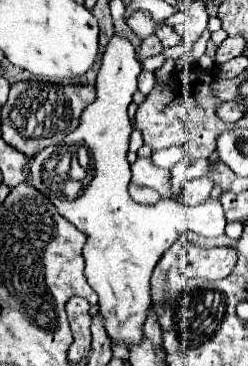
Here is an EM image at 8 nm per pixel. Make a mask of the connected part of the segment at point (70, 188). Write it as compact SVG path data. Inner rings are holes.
M113 36L97 72L97 98L83 110L77 130L67 134L63 142L47 146L47 150L29 162L33 188L43 192L63 218L87 234L87 244L83 248L87 282L99 294L99 310L105 318L107 334L113 342L125 346L141 340L141 326L151 306L149 278L163 252L185 230L199 236L223 236L227 224L223 206L210 197L196 207L175 200L159 200L153 206L141 206L131 200L127 192L131 180L127 150L133 124L127 116L127 106L137 92L139 72L141 62L135 56L131 40ZM73 158L77 158L83 172L79 180L73 180L75 172L65 162Z

